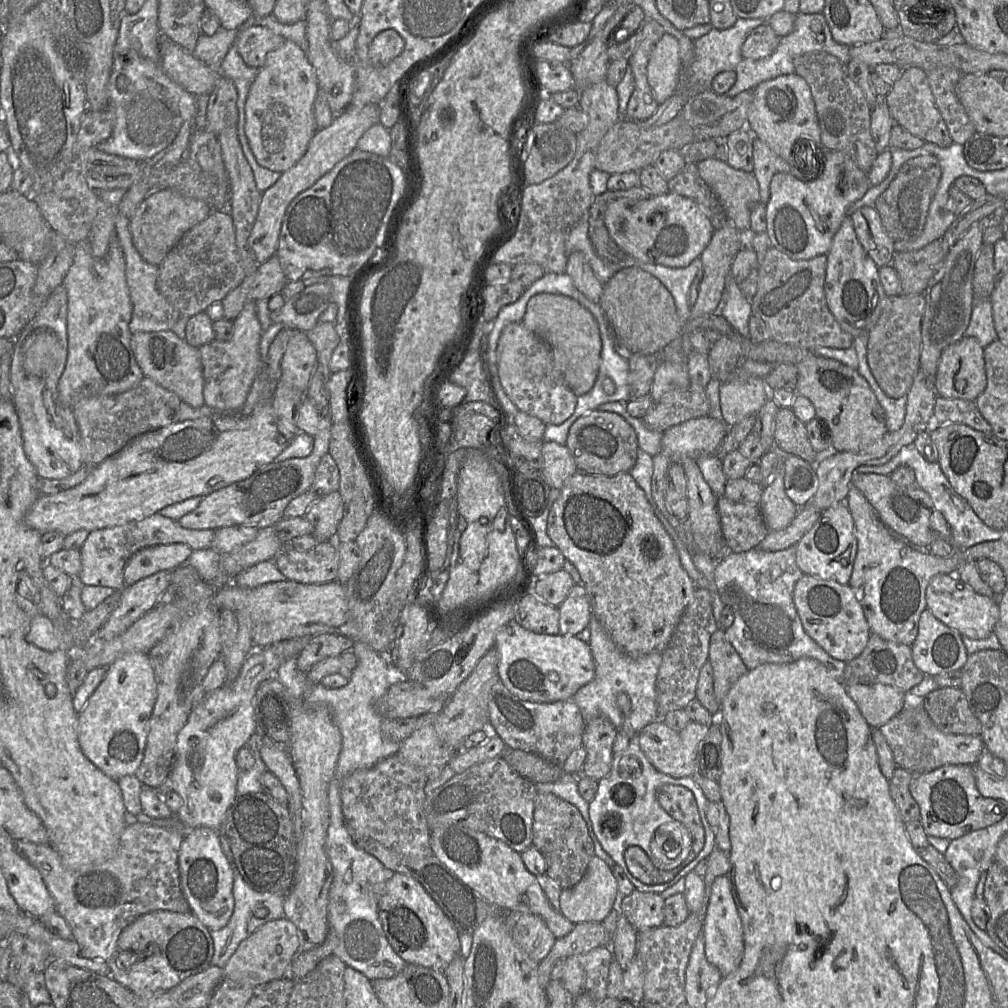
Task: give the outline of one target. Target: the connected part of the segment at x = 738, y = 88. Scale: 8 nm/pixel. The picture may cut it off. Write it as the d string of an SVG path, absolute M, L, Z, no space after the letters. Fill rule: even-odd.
M799 12L796 14L793 31L786 36L780 37L778 47L770 56L758 60L748 58L742 59L742 61L735 68L735 72L737 74L736 82L732 88L725 93L725 95L734 97L745 90L754 89L763 81L782 75L795 74L795 67L793 64L794 58L808 52L827 52L834 55L842 63L847 65L850 61L850 47L851 46L838 43L833 39L829 25L822 13L804 14ZM813 21L819 21L821 23L823 27L821 33L815 33L811 30L811 24Z

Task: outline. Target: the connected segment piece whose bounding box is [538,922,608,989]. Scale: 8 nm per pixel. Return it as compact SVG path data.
M581 922L565 937L555 941L547 956L538 964L539 984L544 989L550 982L550 973L555 962L560 958L585 954L590 950L607 946L607 935L602 923Z

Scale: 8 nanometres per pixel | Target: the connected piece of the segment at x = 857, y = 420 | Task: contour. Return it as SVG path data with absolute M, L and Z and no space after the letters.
M816 355L807 356L796 366L796 393L811 401L816 418L827 422L832 451L859 453L880 441L888 433L884 410L868 382L856 369L837 360Z

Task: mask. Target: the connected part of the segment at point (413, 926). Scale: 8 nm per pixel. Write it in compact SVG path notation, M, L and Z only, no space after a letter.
M395 872L387 881L378 901L378 915L389 944L407 964L444 971L460 955L455 926L424 887L408 875Z

